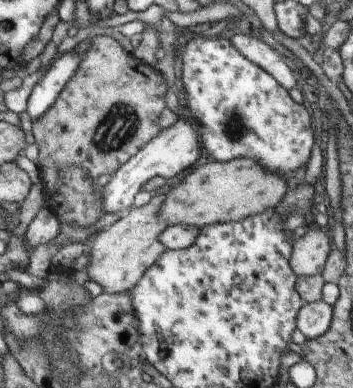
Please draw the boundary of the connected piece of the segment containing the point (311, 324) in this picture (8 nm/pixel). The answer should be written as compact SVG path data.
M315 301L305 303L296 316L296 328L299 328L307 339L325 334L331 326L333 308L327 302Z

